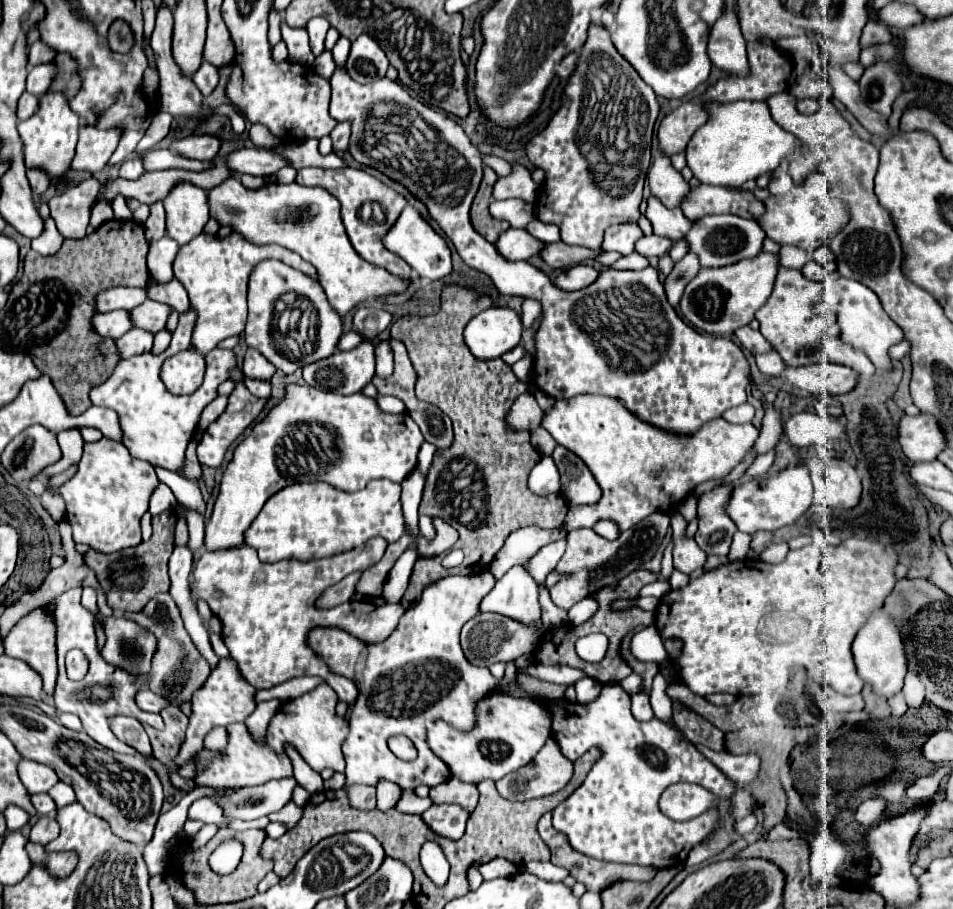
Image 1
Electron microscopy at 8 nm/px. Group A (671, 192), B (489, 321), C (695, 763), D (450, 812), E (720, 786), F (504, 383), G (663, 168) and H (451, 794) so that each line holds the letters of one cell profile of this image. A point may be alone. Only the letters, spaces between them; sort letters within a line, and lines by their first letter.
A G
B
C E
D
F
H

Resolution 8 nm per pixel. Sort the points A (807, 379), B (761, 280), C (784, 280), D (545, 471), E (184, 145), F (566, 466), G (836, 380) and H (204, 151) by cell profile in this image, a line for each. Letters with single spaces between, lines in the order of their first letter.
A G
B
C
D
E H
F

